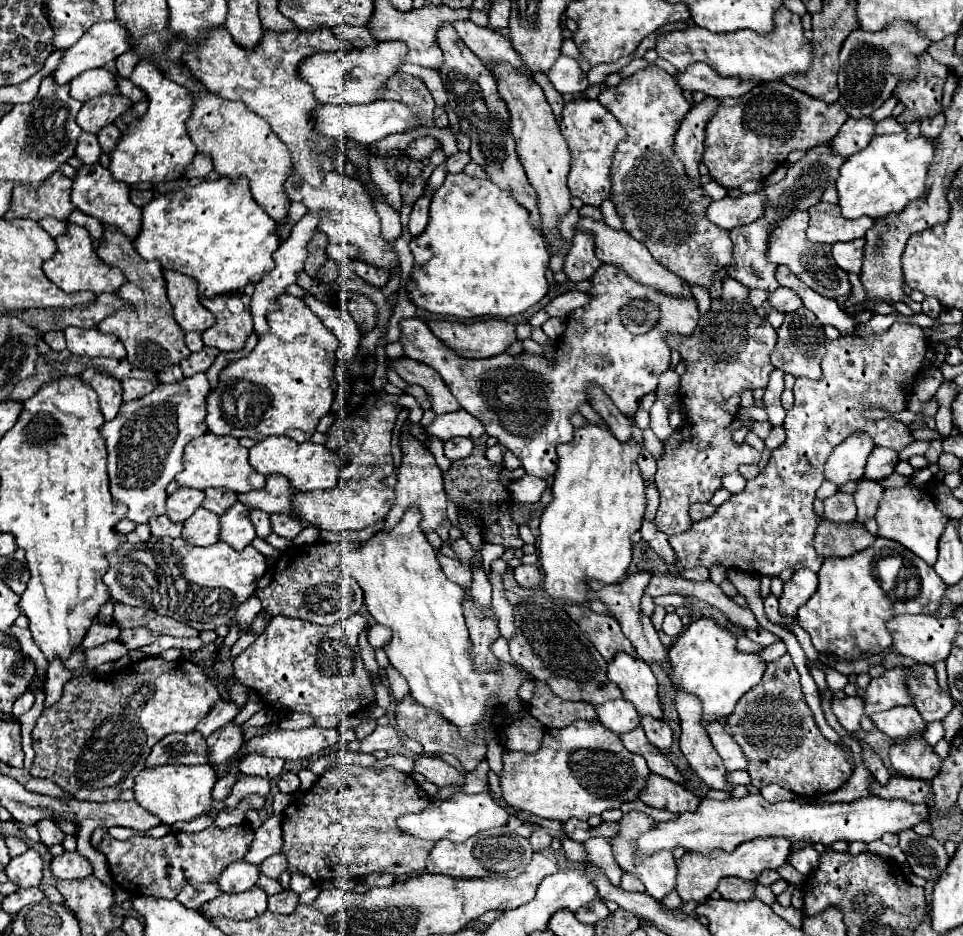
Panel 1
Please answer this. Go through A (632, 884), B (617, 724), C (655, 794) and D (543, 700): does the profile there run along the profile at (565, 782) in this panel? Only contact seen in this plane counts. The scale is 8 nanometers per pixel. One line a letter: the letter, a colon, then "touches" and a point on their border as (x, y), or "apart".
A: apart
B: touches (608, 727)
C: touches (643, 786)
D: touches (571, 723)

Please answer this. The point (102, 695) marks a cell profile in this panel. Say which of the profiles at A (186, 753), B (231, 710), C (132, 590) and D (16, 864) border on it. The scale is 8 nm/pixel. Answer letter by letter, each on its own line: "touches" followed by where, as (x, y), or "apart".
A: touches (161, 739)
B: touches (209, 712)
C: apart
D: apart

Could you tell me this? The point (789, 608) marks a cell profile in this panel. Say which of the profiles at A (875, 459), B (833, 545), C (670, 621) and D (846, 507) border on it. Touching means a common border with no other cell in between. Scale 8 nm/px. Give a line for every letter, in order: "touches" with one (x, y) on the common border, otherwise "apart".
A: apart
B: apart
C: apart
D: apart

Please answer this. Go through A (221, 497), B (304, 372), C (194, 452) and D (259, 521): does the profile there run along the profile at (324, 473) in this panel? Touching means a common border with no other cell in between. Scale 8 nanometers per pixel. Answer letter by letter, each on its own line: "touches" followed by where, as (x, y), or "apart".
A: apart
B: touches (286, 436)
C: touches (253, 467)
D: apart

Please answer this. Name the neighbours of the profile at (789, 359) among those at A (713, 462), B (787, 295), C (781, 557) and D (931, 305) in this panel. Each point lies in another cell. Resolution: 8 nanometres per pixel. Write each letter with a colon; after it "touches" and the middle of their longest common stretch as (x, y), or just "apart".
A: touches (773, 350)
B: touches (794, 310)
C: touches (820, 367)
D: apart

